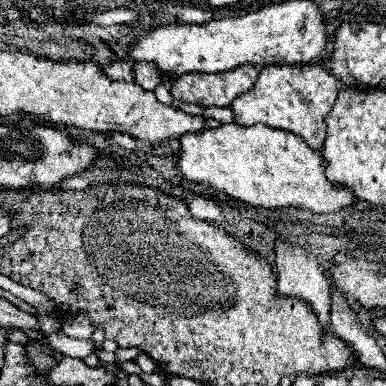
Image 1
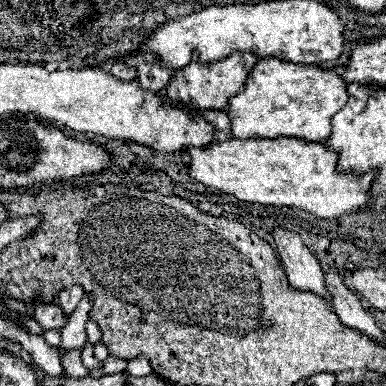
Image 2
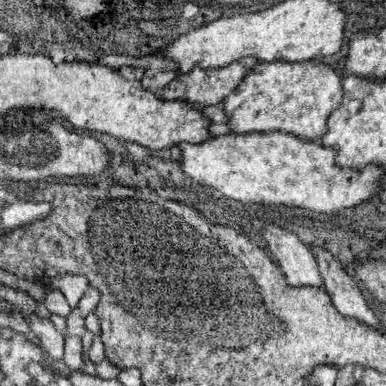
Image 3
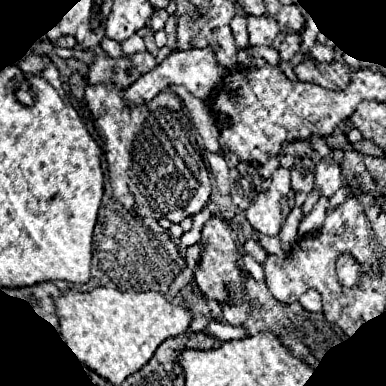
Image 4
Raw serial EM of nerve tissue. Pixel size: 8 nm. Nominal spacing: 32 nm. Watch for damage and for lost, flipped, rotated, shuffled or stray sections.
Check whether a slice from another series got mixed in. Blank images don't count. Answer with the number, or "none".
4

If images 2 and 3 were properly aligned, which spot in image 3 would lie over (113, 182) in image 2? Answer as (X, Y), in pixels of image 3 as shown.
(109, 180)

